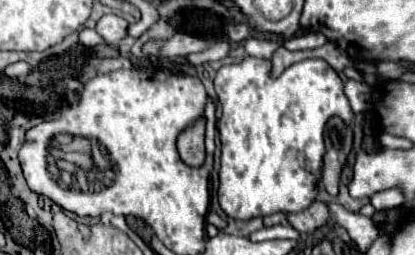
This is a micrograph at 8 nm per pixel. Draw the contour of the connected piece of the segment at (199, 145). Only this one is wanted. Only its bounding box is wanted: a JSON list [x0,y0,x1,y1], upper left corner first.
[177,116,205,166]

